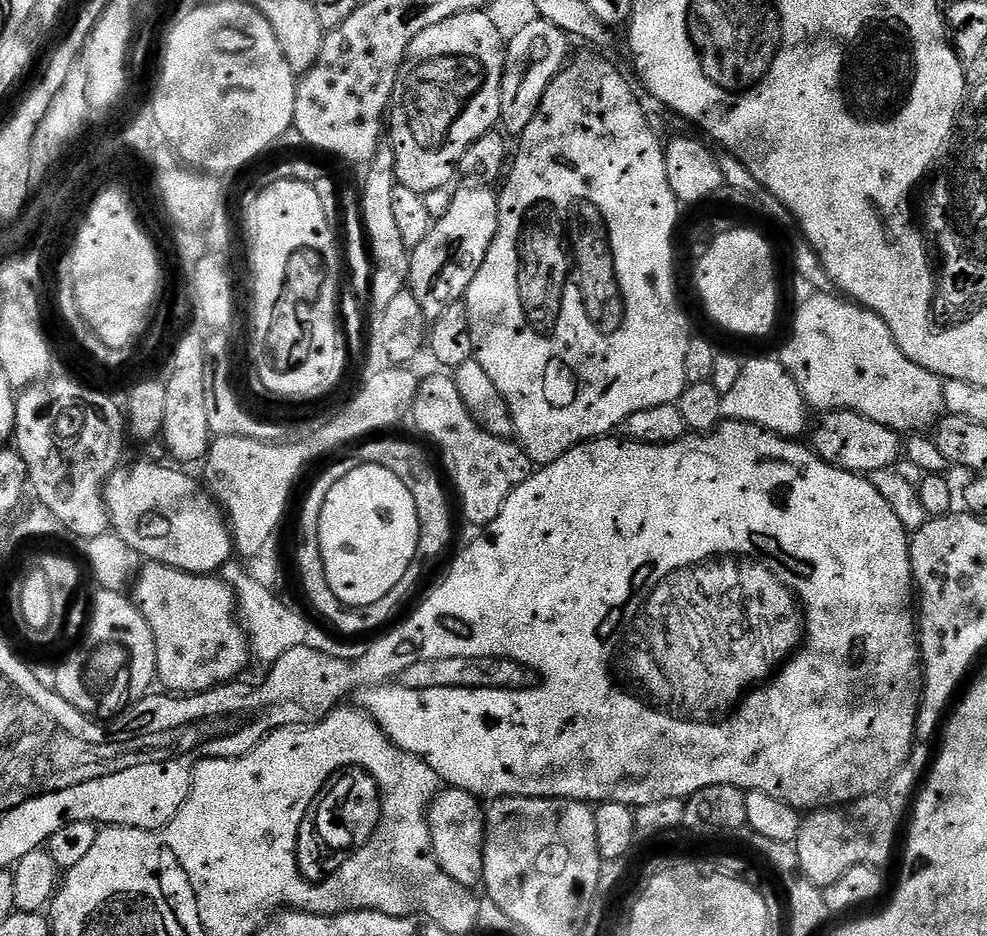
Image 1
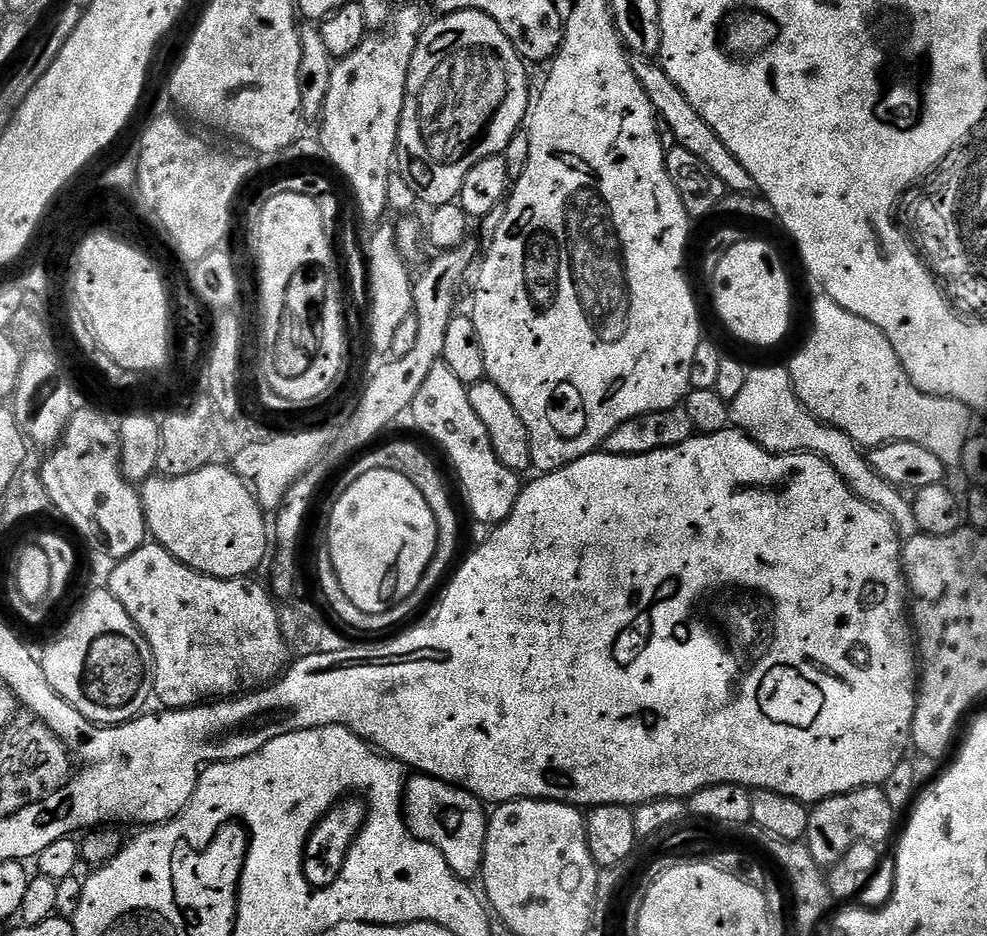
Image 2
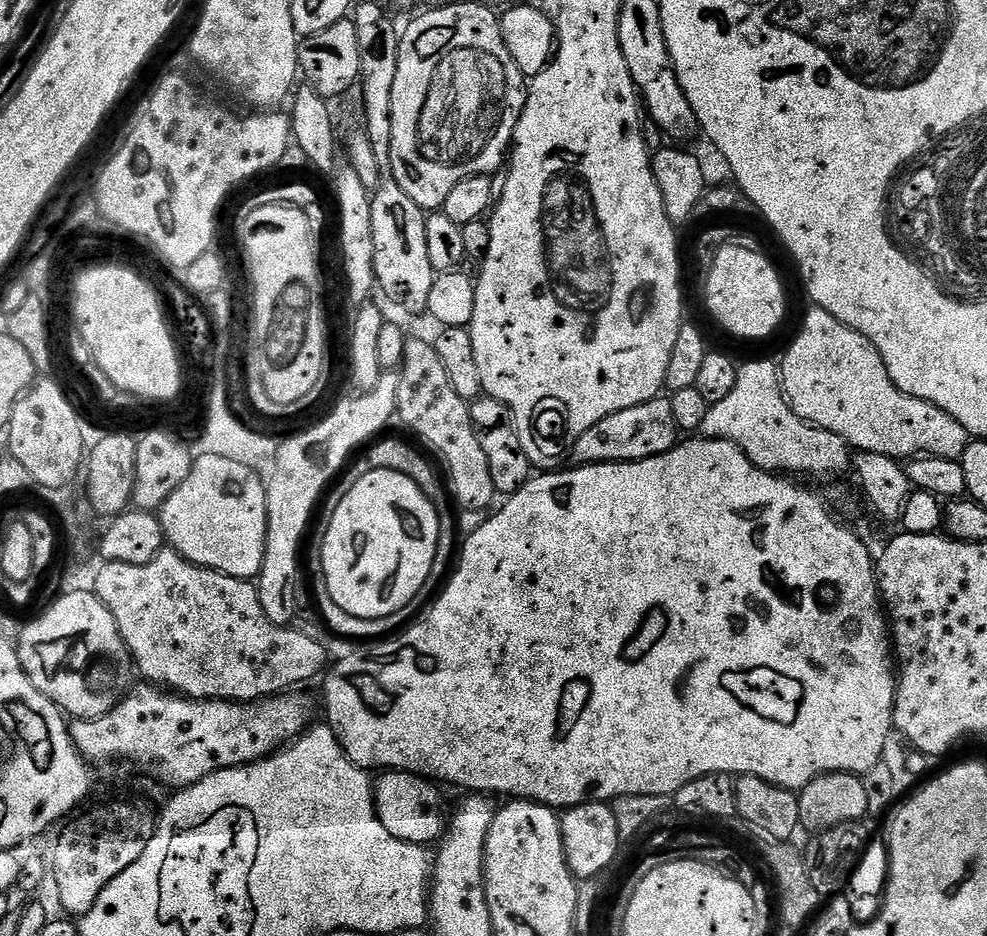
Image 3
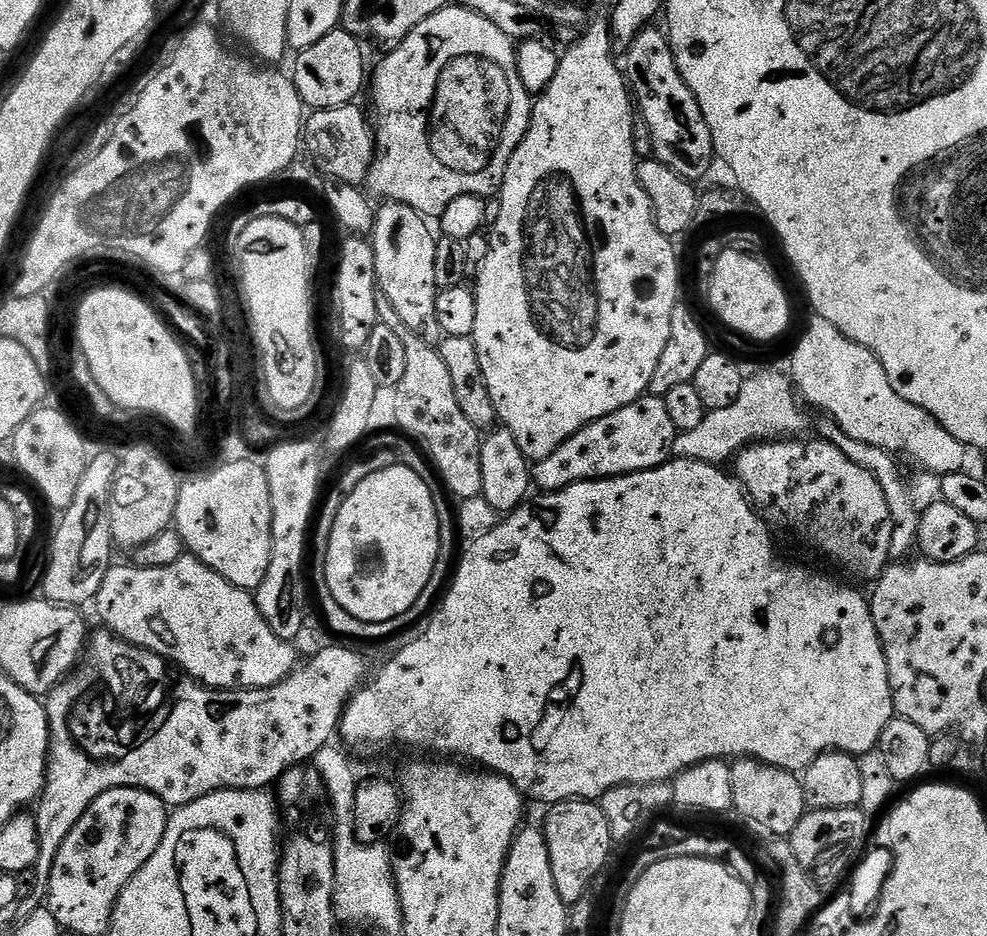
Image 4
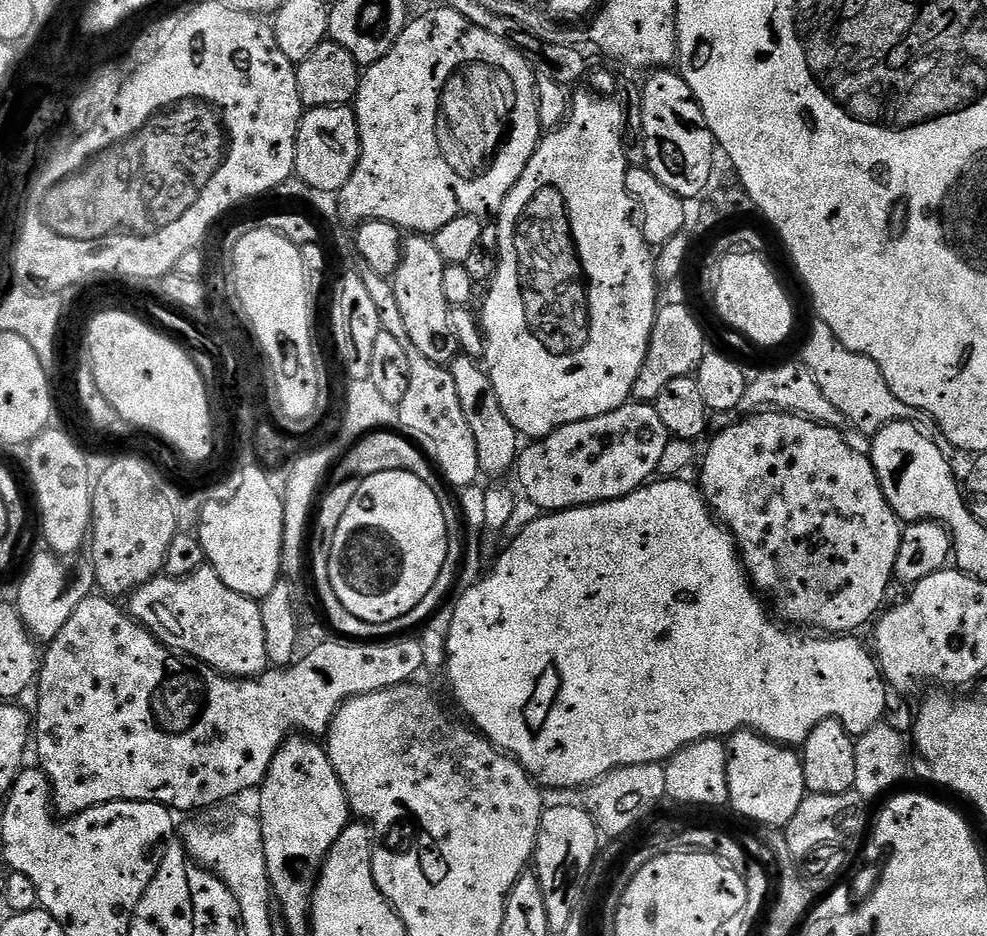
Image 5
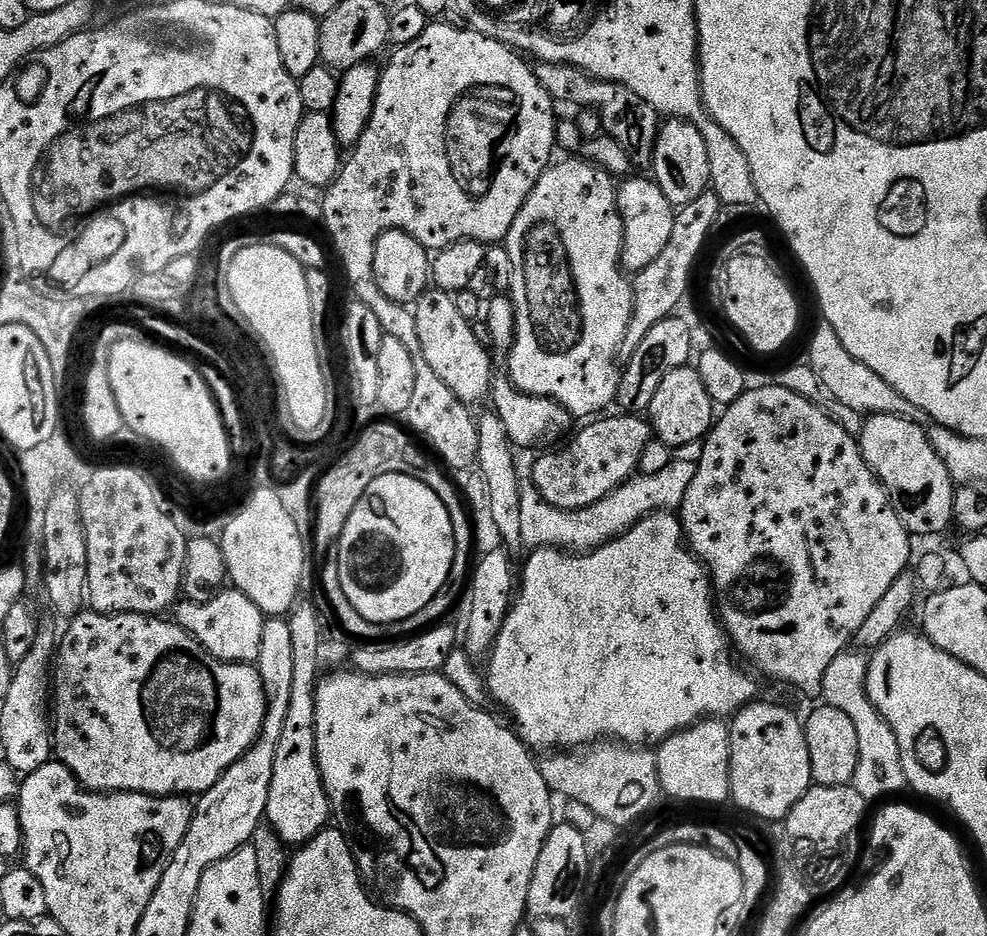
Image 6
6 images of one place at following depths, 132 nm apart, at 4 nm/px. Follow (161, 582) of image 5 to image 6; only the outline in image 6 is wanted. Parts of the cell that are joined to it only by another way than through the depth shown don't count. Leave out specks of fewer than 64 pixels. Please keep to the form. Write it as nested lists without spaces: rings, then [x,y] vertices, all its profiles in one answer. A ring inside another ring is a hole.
[[[221,590],[213,600],[201,604],[181,599],[175,605],[175,612],[175,623],[189,632],[215,660],[223,660],[226,664],[255,665],[266,617],[262,610],[258,610],[258,606],[254,606],[254,602],[250,602],[250,598],[246,598],[246,594]]]

